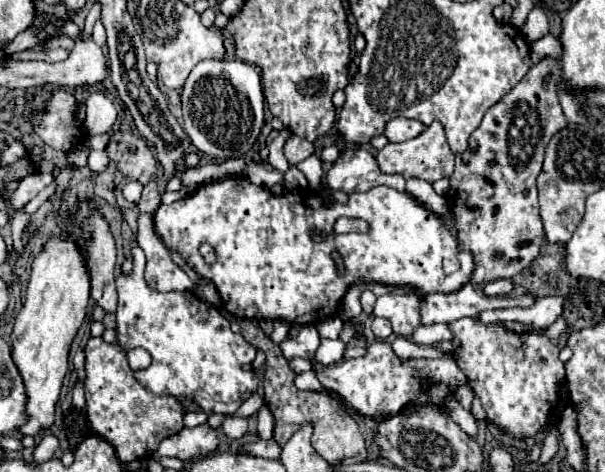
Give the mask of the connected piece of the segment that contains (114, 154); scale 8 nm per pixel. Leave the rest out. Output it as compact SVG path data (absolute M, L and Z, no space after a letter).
M115 131L105 151L119 173L133 181L141 181L141 185L147 185L161 173L147 141L131 131Z

